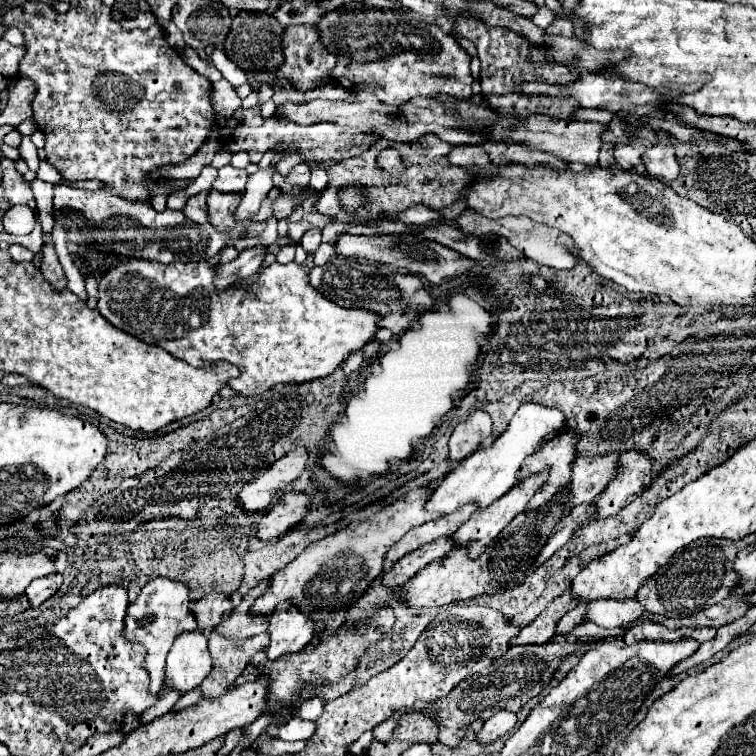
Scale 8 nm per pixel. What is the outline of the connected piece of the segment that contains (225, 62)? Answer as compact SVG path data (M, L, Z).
M217 47L215 51L213 51L213 55L211 55L211 59L213 59L213 65L221 71L221 75L223 75L223 79L227 79L233 87L239 87L239 85L243 85L243 83L247 83L247 77L245 77L245 73Z

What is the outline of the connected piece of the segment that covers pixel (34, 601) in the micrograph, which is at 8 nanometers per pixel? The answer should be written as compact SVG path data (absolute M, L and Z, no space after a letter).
M51 573L51 575L45 575L41 579L35 579L25 589L25 595L27 595L31 607L39 607L43 601L53 597L59 591L61 583L63 583L63 575L59 575L59 573Z

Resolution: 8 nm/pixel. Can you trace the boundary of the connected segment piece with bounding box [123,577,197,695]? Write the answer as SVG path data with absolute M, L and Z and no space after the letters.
M157 577L143 587L141 595L133 603L129 603L123 633L129 641L137 641L145 647L147 655L145 655L145 661L143 661L143 669L151 677L151 687L149 689L151 689L153 695L157 695L163 687L165 657L167 657L175 637L185 633L185 631L195 631L195 629L197 629L197 625L195 625L195 617L191 613L189 589L183 583Z

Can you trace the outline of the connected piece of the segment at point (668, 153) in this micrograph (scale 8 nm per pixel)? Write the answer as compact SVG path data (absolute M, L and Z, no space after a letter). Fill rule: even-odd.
M661 141L655 147L647 149L647 153L643 155L643 163L651 177L657 177L657 179L663 179L669 183L675 181L681 171L677 157L675 157L675 149L667 141Z

